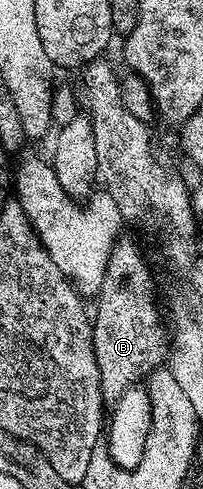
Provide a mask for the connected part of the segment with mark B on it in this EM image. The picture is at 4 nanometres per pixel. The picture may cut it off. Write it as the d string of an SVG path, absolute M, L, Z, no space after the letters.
M121 241L113 248L98 291L100 300L92 316L92 345L104 390L113 390L113 395L118 396L165 363L170 351L168 330L160 324L152 274L132 243Z

